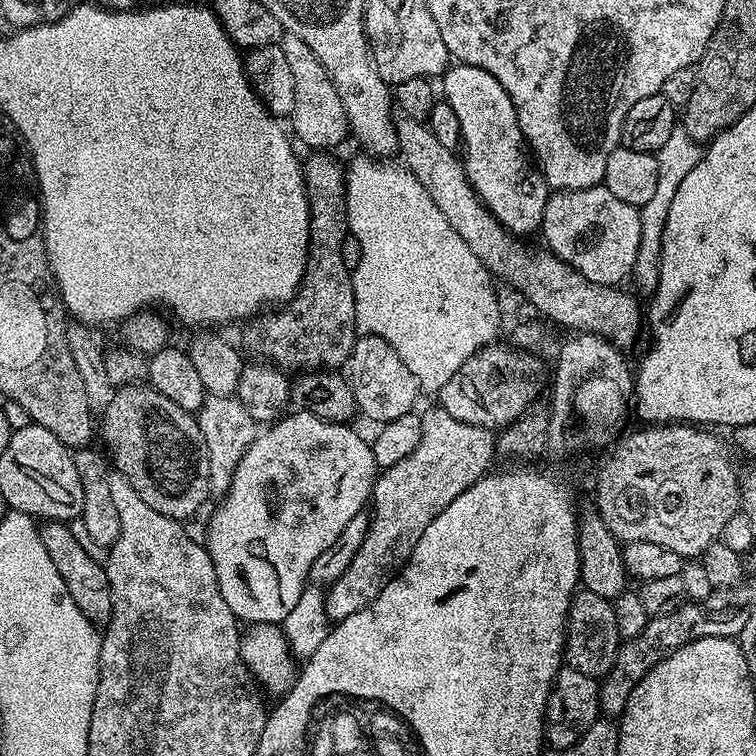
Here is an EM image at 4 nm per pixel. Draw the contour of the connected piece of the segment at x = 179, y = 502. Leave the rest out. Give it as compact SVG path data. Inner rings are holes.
M137 382L117 387L113 391L112 401L107 412L103 413L102 420L105 420L104 432L108 435L106 452L111 465L115 471L124 475L134 490L138 490L146 506L158 510L158 514L166 514L172 520L184 522L187 516L194 515L210 500L210 462L206 450L208 440L200 429L199 419L193 413L170 402L166 394L158 394L156 388Z

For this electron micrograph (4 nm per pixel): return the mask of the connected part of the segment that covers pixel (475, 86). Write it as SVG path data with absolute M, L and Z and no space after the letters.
M459 62L445 71L442 83L443 99L458 118L464 177L476 191L480 203L513 236L528 238L531 232L539 233L550 189L524 143L510 94L502 90L502 82L494 74Z

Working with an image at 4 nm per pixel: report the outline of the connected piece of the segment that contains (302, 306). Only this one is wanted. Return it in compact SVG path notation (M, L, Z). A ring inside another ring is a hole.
M312 154L303 165L304 185L308 191L310 234L308 235L308 261L304 277L295 296L279 310L260 314L247 321L243 347L253 352L253 357L271 362L288 374L307 374L317 370L340 370L348 363L358 333L356 330L356 299L352 274L342 262L342 242L348 235L348 215L344 202L344 174L342 164L332 154Z

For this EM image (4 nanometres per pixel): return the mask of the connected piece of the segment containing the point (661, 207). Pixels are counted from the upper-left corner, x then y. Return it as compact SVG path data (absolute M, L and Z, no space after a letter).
M677 126L666 138L666 142L654 153L660 169L658 170L658 186L654 189L654 194L650 197L650 202L646 202L640 209L640 221L642 222L642 242L638 242L638 258L632 267L631 279L636 280L636 284L645 290L651 290L658 286L658 274L660 273L660 251L662 250L662 234L666 226L666 214L670 214L670 202L674 202L674 193L678 186L682 186L682 178L698 166L702 155L701 145L690 134L686 134L683 126Z

